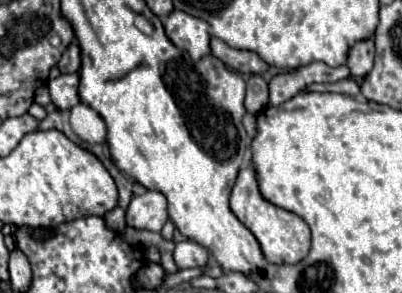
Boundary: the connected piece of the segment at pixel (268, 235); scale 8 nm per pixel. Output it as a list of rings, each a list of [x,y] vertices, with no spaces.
[[[251,165],[239,171],[237,183],[231,193],[231,211],[257,237],[267,261],[271,261],[271,263],[299,263],[301,259],[307,257],[309,241],[311,241],[311,233],[309,233],[307,223],[299,215],[295,215],[287,209],[281,209],[281,207],[269,203],[267,199],[263,199],[261,191],[259,191],[255,167],[251,167]]]

